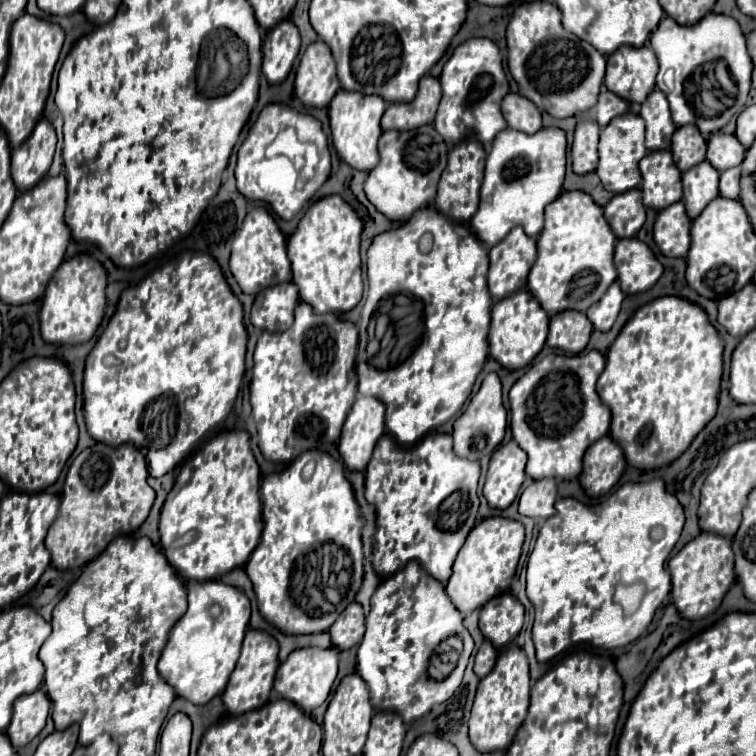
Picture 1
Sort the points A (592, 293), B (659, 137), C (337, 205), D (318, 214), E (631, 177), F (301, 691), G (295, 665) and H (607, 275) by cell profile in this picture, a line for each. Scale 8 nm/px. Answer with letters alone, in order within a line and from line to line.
A H
B
C D
E
F G

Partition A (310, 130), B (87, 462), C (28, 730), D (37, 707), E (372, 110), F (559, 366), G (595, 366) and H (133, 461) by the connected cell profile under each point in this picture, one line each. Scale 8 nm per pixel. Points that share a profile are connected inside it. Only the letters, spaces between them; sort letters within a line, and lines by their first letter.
A
B H
C D
E
F G

